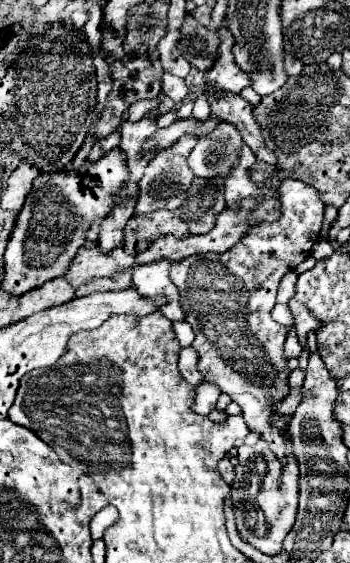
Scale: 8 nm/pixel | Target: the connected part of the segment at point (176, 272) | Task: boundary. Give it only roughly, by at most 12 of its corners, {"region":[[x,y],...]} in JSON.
{"region":[[286,178],[280,220],[174,262],[200,374],[286,462],[282,276],[324,204]]}

